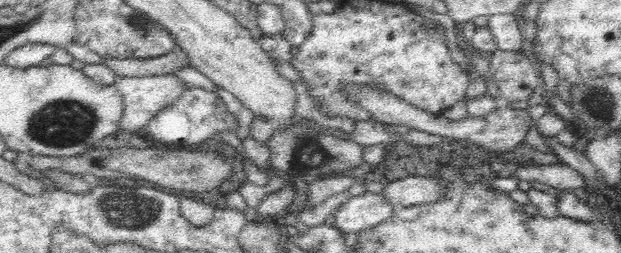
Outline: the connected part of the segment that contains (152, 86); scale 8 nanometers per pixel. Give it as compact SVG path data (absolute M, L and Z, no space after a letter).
M171 74L117 77L113 84L114 87L118 88L124 99L124 113L122 113L122 119L120 119L119 131L127 131L128 133L143 131L148 123L154 117L157 117L158 112L162 112L166 107L172 105L183 95L183 91L188 89L187 85L184 85Z

